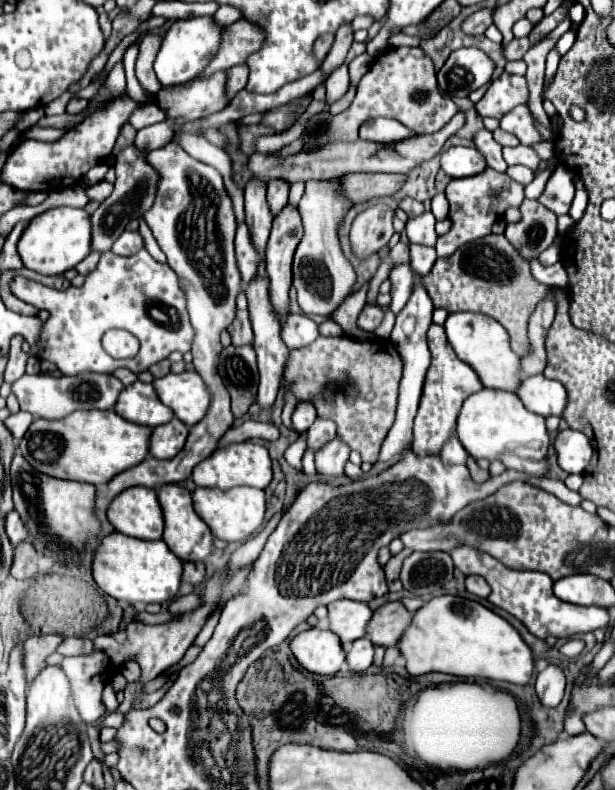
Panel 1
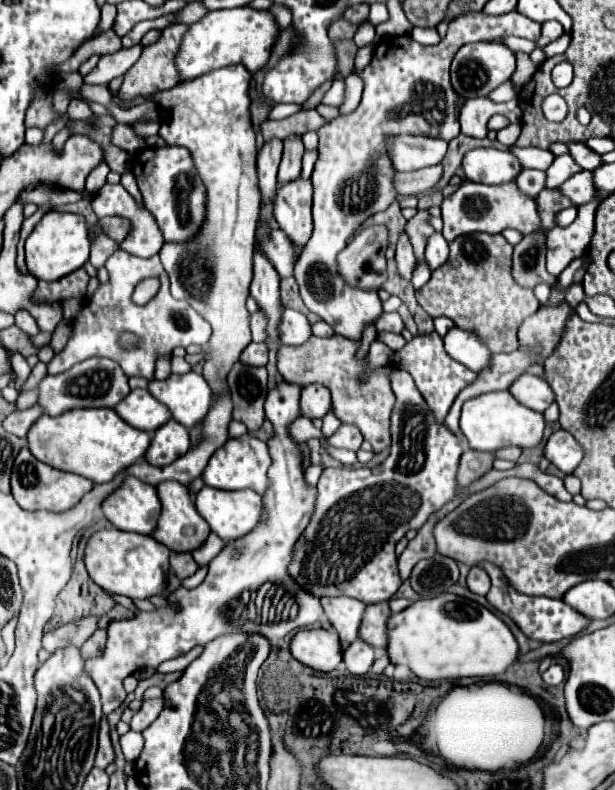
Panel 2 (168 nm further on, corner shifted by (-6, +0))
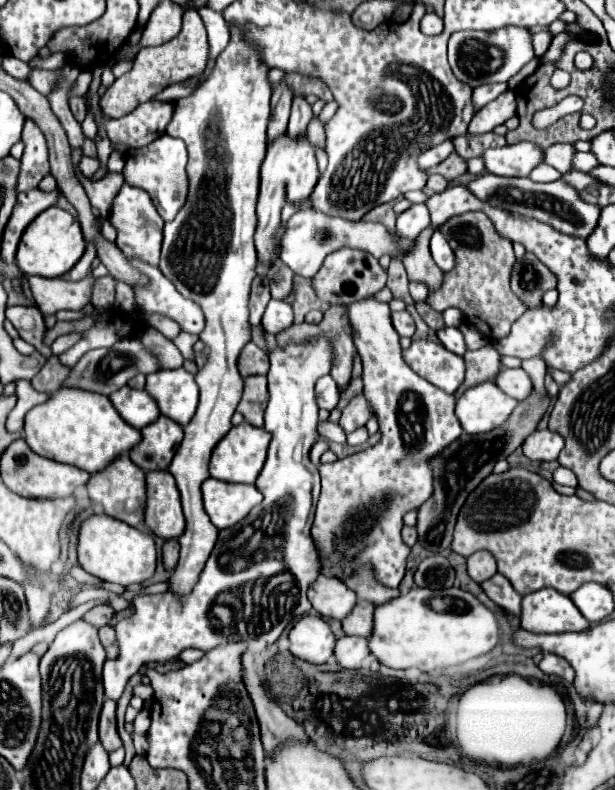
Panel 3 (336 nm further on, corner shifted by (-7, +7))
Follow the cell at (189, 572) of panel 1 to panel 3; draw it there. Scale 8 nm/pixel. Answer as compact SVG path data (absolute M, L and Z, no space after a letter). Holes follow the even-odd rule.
M166 540L164 546L162 546L162 564L164 564L164 568L168 572L172 572L176 568L178 556L180 556L180 544L178 544L178 540Z

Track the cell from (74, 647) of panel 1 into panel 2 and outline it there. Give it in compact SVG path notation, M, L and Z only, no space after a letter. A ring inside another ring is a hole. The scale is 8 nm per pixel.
M97 629L97 631L83 643L83 647L81 647L79 651L85 655L85 659L87 659L87 657L95 657L95 655L99 655L99 653L103 651L105 639L107 639L107 633L105 633L103 629Z

